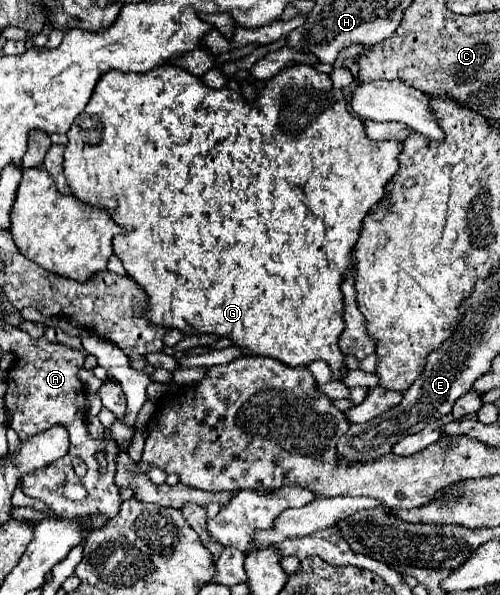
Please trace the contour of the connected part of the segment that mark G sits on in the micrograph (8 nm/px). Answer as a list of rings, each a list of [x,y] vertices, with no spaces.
[[[168,64],[158,66],[152,72],[146,72],[146,74],[122,74],[120,71],[113,70],[104,74],[96,84],[90,102],[86,104],[84,112],[80,116],[76,116],[72,128],[68,130],[68,138],[70,138],[70,142],[68,142],[66,152],[64,152],[64,172],[66,172],[68,184],[70,184],[72,196],[78,198],[78,200],[88,202],[92,208],[104,208],[112,216],[114,222],[118,222],[122,226],[132,226],[134,228],[130,234],[114,238],[114,256],[120,258],[120,262],[122,262],[122,266],[126,270],[126,276],[136,280],[140,284],[140,288],[144,288],[144,292],[148,296],[148,308],[144,310],[144,316],[148,316],[148,320],[152,320],[154,324],[176,328],[176,330],[180,330],[186,336],[192,336],[192,334],[196,334],[196,336],[198,334],[214,334],[218,338],[228,338],[230,336],[232,344],[236,348],[240,348],[244,356],[268,356],[268,358],[280,360],[286,366],[294,366],[294,368],[296,366],[308,366],[314,360],[324,360],[330,366],[332,378],[336,378],[336,380],[344,378],[346,364],[344,364],[344,354],[338,348],[338,340],[340,340],[340,334],[344,330],[344,320],[342,320],[342,314],[344,314],[344,294],[340,290],[340,284],[344,282],[344,272],[348,272],[348,268],[352,268],[352,254],[350,252],[352,252],[352,248],[354,248],[354,244],[356,244],[356,240],[360,236],[362,218],[374,208],[374,204],[378,204],[384,198],[384,194],[386,194],[384,188],[386,188],[388,180],[398,170],[398,154],[400,154],[400,146],[402,144],[398,140],[384,140],[384,142],[368,140],[366,134],[364,134],[362,122],[348,112],[348,102],[346,102],[344,90],[334,90],[332,88],[332,80],[326,74],[320,74],[312,66],[306,66],[306,64],[298,64],[298,66],[292,66],[288,70],[280,70],[272,80],[266,82],[264,90],[258,94],[258,100],[248,104],[248,102],[244,102],[244,98],[238,92],[232,92],[230,88],[222,88],[222,90],[206,88],[206,84],[202,84],[200,78],[196,78],[196,76],[192,76],[192,74],[188,74],[188,72],[180,70],[180,68],[168,66]]]

